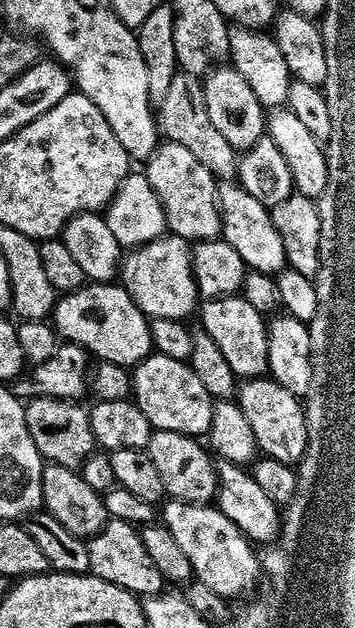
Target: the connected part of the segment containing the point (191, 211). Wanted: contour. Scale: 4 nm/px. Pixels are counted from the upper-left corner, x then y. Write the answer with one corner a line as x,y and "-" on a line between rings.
164,142
155,156
146,164
145,174
162,201
167,214
167,225
172,235
208,243
223,234
223,216
219,210
217,182
211,176
211,167
202,163
193,152
180,143

